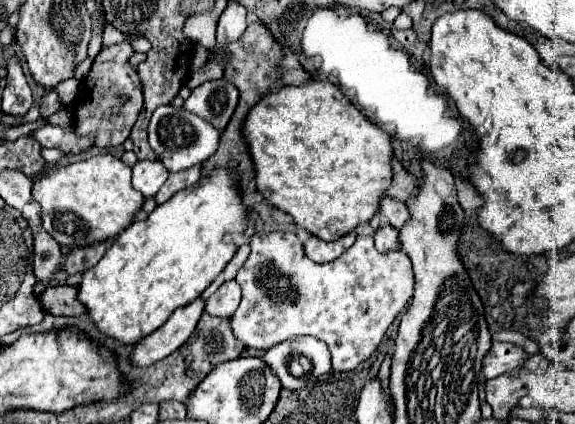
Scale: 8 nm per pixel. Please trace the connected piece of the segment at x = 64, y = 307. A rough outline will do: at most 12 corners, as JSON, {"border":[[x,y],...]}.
{"border":[[48,286],[38,302],[52,316],[82,316],[72,286]]}

